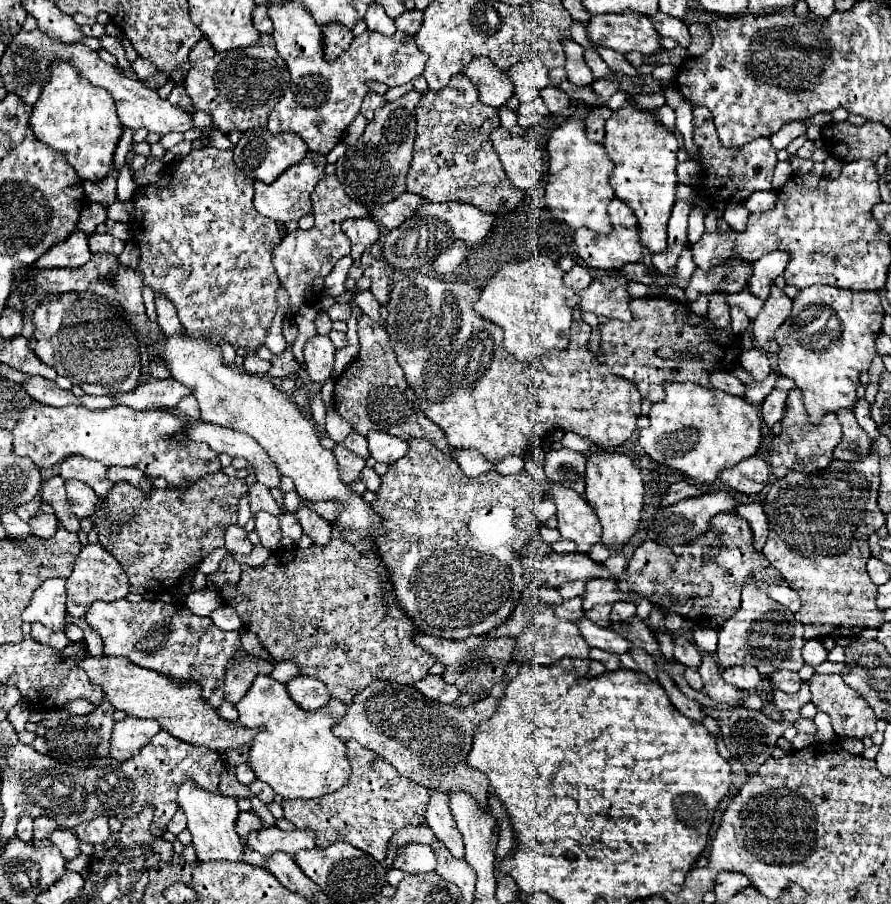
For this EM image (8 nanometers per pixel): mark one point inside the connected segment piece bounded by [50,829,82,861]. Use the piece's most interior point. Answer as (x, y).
(66, 841)

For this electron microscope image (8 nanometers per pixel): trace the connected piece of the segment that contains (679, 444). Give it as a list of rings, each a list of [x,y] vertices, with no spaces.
[[[676,381],[664,383],[664,393],[664,401],[650,409],[650,427],[638,433],[640,445],[654,461],[686,473],[696,483],[712,483],[722,469],[758,453],[762,419],[746,397]]]

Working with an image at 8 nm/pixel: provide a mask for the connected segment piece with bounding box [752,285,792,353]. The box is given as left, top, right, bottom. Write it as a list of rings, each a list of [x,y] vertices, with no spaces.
[[[776,285],[770,287],[770,297],[766,299],[762,311],[752,321],[752,335],[766,353],[776,353],[778,343],[774,341],[774,331],[786,321],[792,311],[792,299],[786,297],[782,289]]]

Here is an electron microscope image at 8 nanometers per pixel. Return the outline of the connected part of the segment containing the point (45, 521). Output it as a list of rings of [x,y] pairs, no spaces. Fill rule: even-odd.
[[[38,515],[38,517],[30,519],[28,523],[32,527],[32,533],[40,539],[50,539],[56,533],[56,527],[58,527],[58,521],[56,521],[54,515]]]

